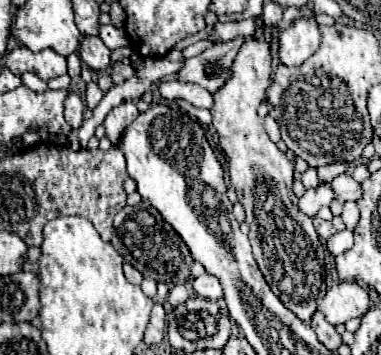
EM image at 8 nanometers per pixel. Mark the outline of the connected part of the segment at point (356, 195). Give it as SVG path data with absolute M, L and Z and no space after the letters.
M340 174L340 176L336 176L336 178L332 180L332 188L334 188L336 198L338 198L340 202L348 202L348 200L356 202L356 200L362 198L362 184L356 182L350 174Z

